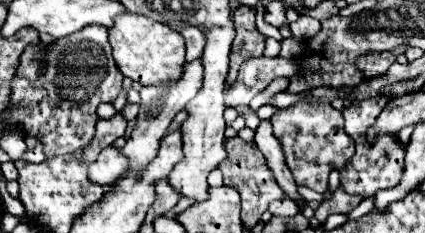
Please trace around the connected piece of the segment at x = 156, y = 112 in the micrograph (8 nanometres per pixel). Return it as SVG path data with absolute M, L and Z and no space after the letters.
M199 60L189 62L183 66L183 74L175 84L163 84L163 86L147 86L141 88L141 100L139 100L139 114L137 114L137 126L133 128L131 136L127 138L127 144L119 150L123 156L129 158L129 170L141 172L145 166L157 156L161 138L165 136L173 116L183 110L183 106L199 92L199 86L203 82L203 68L199 66Z

